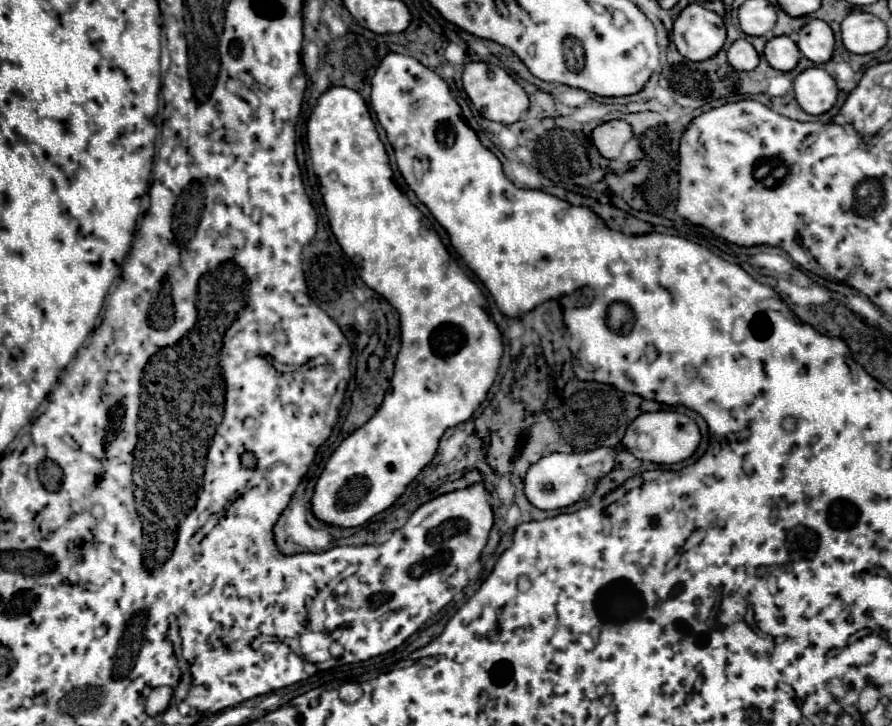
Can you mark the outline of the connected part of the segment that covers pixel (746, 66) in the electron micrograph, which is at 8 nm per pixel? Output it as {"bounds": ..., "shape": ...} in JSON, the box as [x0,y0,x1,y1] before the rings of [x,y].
{"bounds":[728,40,760,70],"shape":[[[736,40],[728,50],[728,62],[736,70],[754,70],[760,62],[760,56],[748,40]]]}

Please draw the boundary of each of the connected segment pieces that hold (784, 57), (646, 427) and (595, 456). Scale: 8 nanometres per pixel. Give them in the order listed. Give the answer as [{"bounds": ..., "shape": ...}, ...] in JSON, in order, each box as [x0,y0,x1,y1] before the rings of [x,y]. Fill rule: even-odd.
[{"bounds":[764,36,800,72],"shape":[[[774,36],[768,40],[764,56],[772,68],[788,72],[796,68],[800,60],[800,50],[796,48],[796,42],[790,36]]]},{"bounds":[624,410,700,464],"shape":[[[660,410],[660,412],[644,412],[640,414],[624,434],[624,446],[638,458],[648,460],[652,464],[676,464],[690,458],[700,444],[700,428],[686,414]]]},{"bounds":[524,448,614,510],"shape":[[[596,448],[586,454],[550,454],[540,458],[536,464],[530,466],[526,478],[524,478],[524,490],[526,498],[540,510],[556,510],[556,508],[568,508],[576,504],[586,488],[588,488],[588,474],[584,474],[586,466],[592,466],[600,462],[602,466],[608,464],[608,468],[614,466],[614,448]],[[612,460],[612,462],[610,462]]]}]

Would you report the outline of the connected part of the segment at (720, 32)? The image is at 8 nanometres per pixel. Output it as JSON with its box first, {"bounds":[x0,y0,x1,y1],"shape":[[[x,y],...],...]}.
{"bounds":[672,4,726,60],"shape":[[[700,4],[686,6],[674,22],[672,32],[678,52],[688,60],[708,60],[726,42],[726,26],[716,12]]]}

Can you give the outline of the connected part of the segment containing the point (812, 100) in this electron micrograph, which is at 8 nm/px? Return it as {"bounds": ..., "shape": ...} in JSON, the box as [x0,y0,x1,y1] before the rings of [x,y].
{"bounds":[794,66,838,114],"shape":[[[818,66],[804,70],[794,80],[794,92],[800,108],[808,114],[828,112],[838,98],[836,80]]]}

